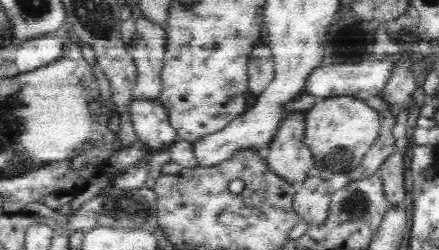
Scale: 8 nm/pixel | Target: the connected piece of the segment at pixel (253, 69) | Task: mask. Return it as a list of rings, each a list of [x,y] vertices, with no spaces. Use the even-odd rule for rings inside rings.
[[[259,41],[252,47],[247,71],[250,95],[259,96],[275,74],[272,51],[268,45]]]

